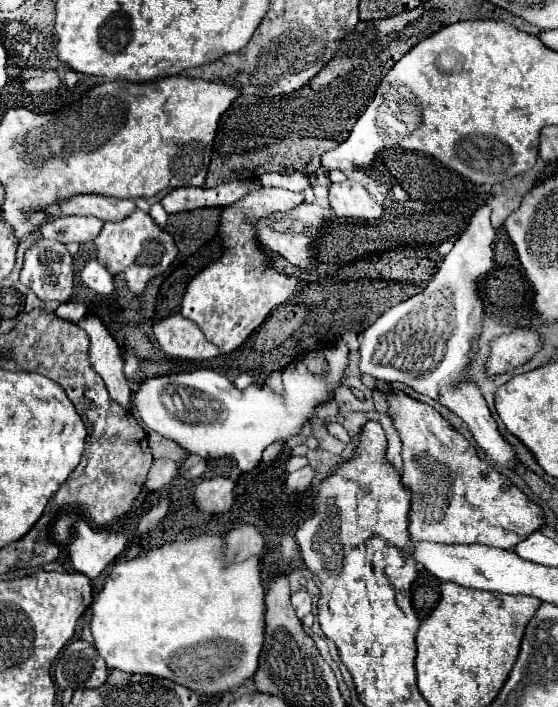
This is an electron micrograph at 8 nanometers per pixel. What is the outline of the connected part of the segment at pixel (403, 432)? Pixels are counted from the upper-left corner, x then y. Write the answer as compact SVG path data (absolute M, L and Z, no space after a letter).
M390 387L384 395L388 415L402 441L402 479L414 493L410 507L412 541L428 539L446 545L480 543L510 551L520 539L540 529L540 507L528 501L506 475L482 461L468 439L462 437L446 417L432 405L416 401L396 387Z

